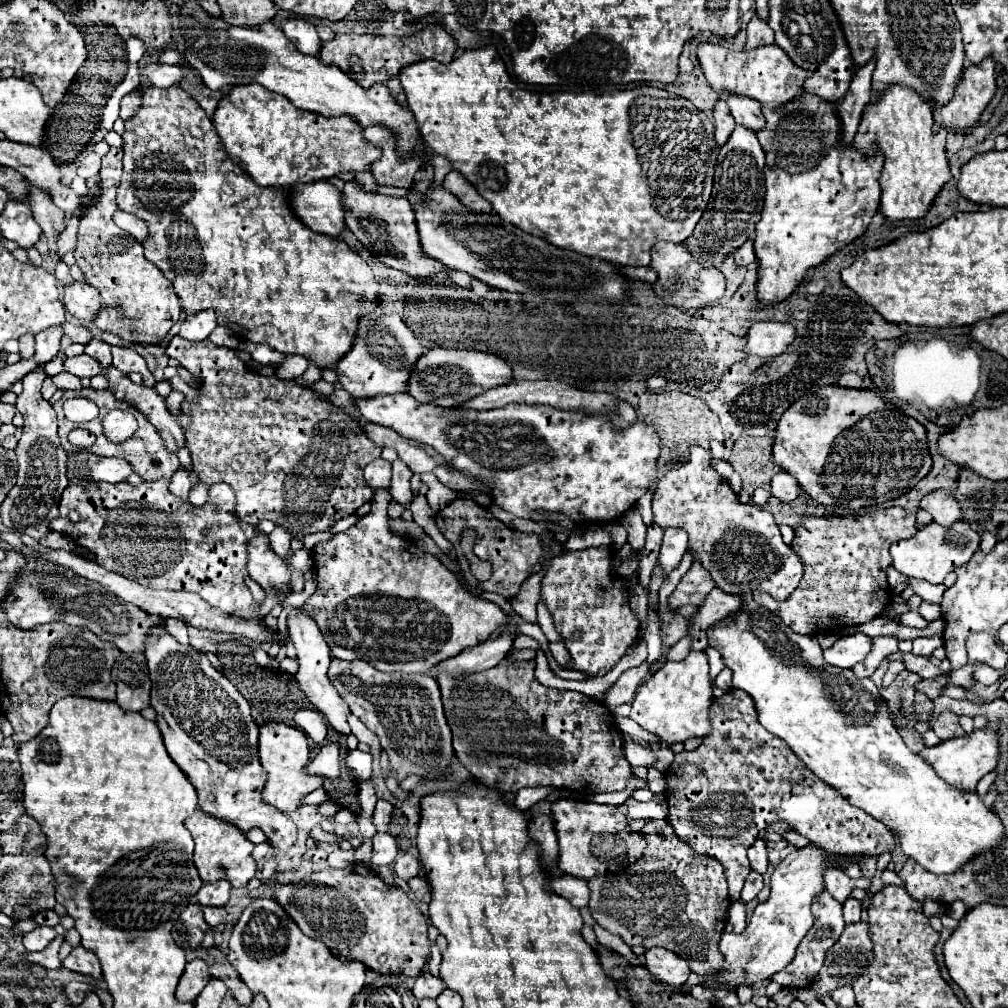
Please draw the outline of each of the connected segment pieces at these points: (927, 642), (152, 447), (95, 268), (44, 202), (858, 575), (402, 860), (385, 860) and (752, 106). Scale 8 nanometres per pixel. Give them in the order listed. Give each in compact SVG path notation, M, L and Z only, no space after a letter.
M933 634L933 636L927 636L927 638L915 638L913 640L913 654L917 656L931 656L931 652L935 648L941 648L943 646L943 638Z
M93 420L93 422L87 422L87 424L77 424L77 428L79 426L97 434L97 440L89 448L89 452L95 452L99 456L117 456L117 458L127 460L131 464L133 472L139 474L143 480L159 480L159 478L167 478L169 480L179 470L179 458L177 458L177 454L171 454L171 452L165 450L163 438L159 436L159 432L155 430L155 426L151 422L141 422L139 430L133 434L133 438L127 440L127 442L123 442L123 444L109 444L109 440L101 434L99 420Z
M111 148L103 156L101 168L101 198L97 204L85 208L79 232L75 260L89 286L101 294L101 310L95 326L101 332L111 332L133 344L161 344L171 326L181 316L181 302L173 284L143 256L143 246L125 230L115 226L113 212L117 212L117 186L123 172L123 150Z
M31 188L29 198L27 198L31 210L33 210L33 218L39 222L47 242L51 246L57 244L59 234L65 230L65 214L63 210L59 210L51 196L47 196L47 192L41 192L41 188Z
M877 508L851 516L805 516L795 528L793 552L803 562L803 578L795 592L785 600L773 600L767 592L753 592L753 600L775 612L793 632L815 636L817 622L833 618L835 626L859 626L883 614L891 600L887 568L891 566L889 546L895 540L917 534L917 516L905 508Z
M401 854L395 864L393 864L393 872L401 878L401 880L409 880L415 878L419 874L419 860L411 854Z
M377 832L373 836L373 858L371 858L371 864L377 868L377 866L389 866L395 856L397 856L399 848L397 848L397 842L391 834L383 834L383 832Z
M727 96L725 102L731 108L731 114L737 124L753 132L765 128L765 116L761 112L761 104L755 104L755 100L747 100L745 96Z

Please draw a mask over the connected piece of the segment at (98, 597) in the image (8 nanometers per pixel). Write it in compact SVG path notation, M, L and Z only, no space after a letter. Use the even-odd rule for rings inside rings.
M27 560L27 572L21 574L19 586L3 600L3 608L7 618L19 628L33 628L35 624L47 622L65 622L71 626L87 626L101 640L113 642L121 652L133 654L145 650L145 640L151 636L153 626L161 626L163 618L143 612L135 604L121 604L121 600L113 594L107 594L99 584L79 578L69 570L59 568L51 562Z

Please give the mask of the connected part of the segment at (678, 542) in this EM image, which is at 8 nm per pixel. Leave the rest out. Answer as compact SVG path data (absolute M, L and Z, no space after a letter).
M665 528L661 554L657 558L665 576L669 576L679 566L685 552L687 552L687 532L683 532L681 528Z

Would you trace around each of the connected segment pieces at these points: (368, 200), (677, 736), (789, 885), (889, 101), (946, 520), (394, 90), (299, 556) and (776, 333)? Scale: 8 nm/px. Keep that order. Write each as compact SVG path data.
M355 180L345 182L343 196L345 196L343 206L345 206L345 212L349 216L349 220L345 220L347 228L385 266L401 270L409 278L417 278L417 280L435 278L445 270L445 266L439 260L435 260L435 258L431 258L423 252L421 242L419 242L415 212L413 212L413 206L409 204L407 198L395 198L395 196L363 192L355 184Z
M689 652L683 662L667 662L651 674L639 688L631 704L629 718L667 744L685 742L689 738L705 738L711 734L709 708L713 702L713 684L705 652Z
M815 844L793 850L773 872L771 896L769 900L757 904L747 928L741 934L723 934L719 950L725 958L725 966L713 978L705 978L703 988L723 988L729 986L737 990L739 986L753 986L755 982L771 978L775 972L783 970L795 956L799 942L813 924L811 902L823 890L823 872L829 868L827 854Z
M893 84L885 94L877 96L873 104L867 104L853 146L867 158L875 152L881 152L885 158L879 210L887 222L925 218L937 194L951 178L945 154L945 136L947 132L933 134L931 102L921 100L917 92L911 94L911 90L899 84Z
M945 488L933 490L927 496L923 496L921 508L927 510L933 516L933 520L941 526L953 526L955 522L963 520L963 512L961 512L959 502Z
M391 78L391 80L387 80L385 84L389 86L389 90L391 90L391 94L395 96L395 100L397 100L401 106L407 106L407 102L405 102L405 94L403 94L403 86L401 86L399 78Z
M305 548L293 552L291 556L287 556L285 562L289 562L293 568L297 568L297 570L301 570L301 572L307 572L307 570L313 566L311 554L309 554L309 550L305 550Z
M757 322L747 332L747 354L779 356L795 340L797 330L789 322Z

